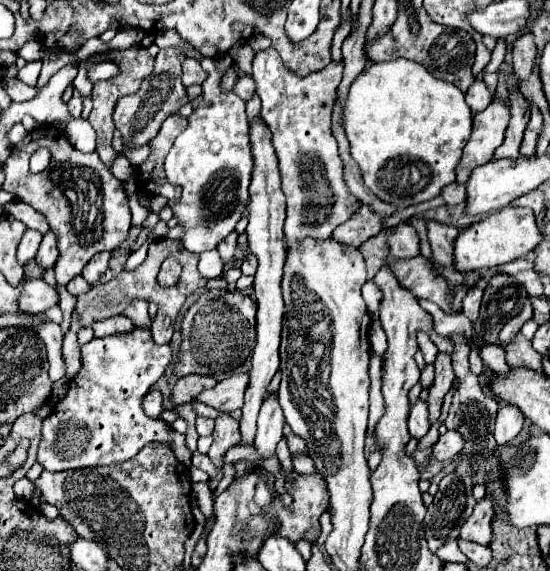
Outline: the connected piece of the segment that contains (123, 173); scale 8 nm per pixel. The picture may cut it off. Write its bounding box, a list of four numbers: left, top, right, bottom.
[110,153,132,182]

